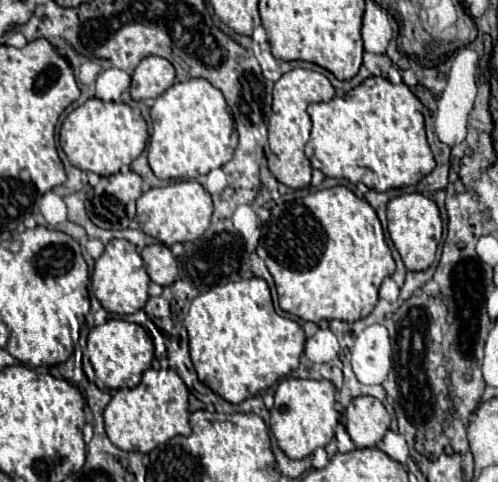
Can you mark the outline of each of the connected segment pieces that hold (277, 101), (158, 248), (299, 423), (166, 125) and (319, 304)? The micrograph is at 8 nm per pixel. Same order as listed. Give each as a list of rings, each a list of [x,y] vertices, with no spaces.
[[[294,68],[286,72],[274,84],[274,114],[268,120],[268,150],[265,150],[268,168],[278,182],[290,188],[306,188],[310,186],[310,160],[304,156],[306,142],[310,137],[310,116],[306,106],[310,102],[328,102],[334,98],[334,86],[330,80],[314,70]]]
[[[150,244],[142,250],[142,260],[146,266],[146,272],[152,282],[160,286],[174,284],[178,276],[178,262],[172,256],[170,248],[164,244]]]
[[[284,378],[274,394],[274,407],[270,410],[270,428],[278,440],[280,450],[288,458],[306,458],[316,448],[326,446],[334,438],[334,428],[338,424],[338,412],[334,408],[336,404],[336,388],[330,380],[302,380],[302,378]]]
[[[204,78],[174,82],[160,94],[150,108],[152,132],[148,146],[148,164],[162,180],[198,178],[234,158],[234,118],[220,90]]]
[[[334,186],[308,194],[302,200],[282,204],[274,202],[270,212],[270,220],[262,226],[258,256],[266,262],[266,268],[276,282],[280,308],[310,322],[356,322],[366,318],[378,302],[378,288],[382,280],[394,274],[394,260],[374,208],[346,186]]]

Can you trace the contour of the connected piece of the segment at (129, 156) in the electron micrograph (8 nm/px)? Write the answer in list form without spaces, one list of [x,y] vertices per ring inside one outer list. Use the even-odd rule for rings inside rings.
[[[90,98],[72,110],[60,128],[60,146],[72,166],[100,176],[116,174],[122,166],[134,162],[134,158],[138,158],[146,148],[146,140],[148,126],[140,110],[134,110],[124,102],[102,102],[98,98]]]

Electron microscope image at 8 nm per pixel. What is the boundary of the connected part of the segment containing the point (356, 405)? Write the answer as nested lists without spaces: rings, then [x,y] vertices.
[[[358,396],[346,408],[346,430],[356,448],[372,448],[390,428],[390,414],[372,396]]]

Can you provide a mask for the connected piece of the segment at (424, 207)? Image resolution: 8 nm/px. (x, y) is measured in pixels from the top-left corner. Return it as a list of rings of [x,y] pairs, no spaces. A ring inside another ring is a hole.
[[[416,192],[392,198],[388,202],[388,232],[390,232],[390,240],[394,242],[396,250],[404,260],[404,266],[414,272],[426,270],[434,262],[438,240],[442,234],[442,220],[436,202]]]

